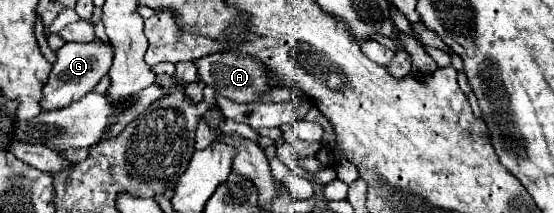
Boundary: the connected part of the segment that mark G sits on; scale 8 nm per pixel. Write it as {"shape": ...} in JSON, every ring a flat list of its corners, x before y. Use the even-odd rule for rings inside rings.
{"shape":[[98,40,98,42,88,42,88,44,76,44,76,42,66,42,58,52,56,52,56,62,52,66,50,78,44,84,42,90,42,100,40,106,44,112,48,110,60,110,80,98,84,94,92,92,94,86,100,82,102,76,108,74,112,66,112,48,110,44]]}

